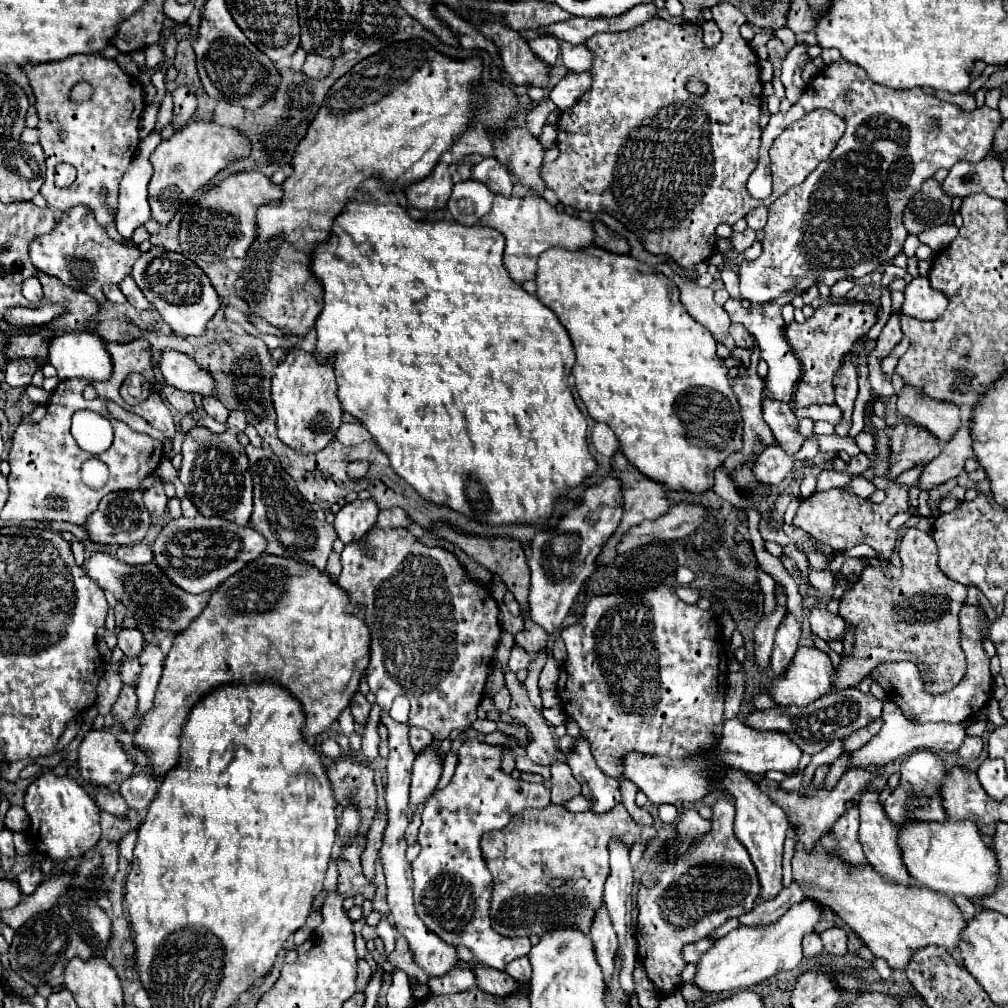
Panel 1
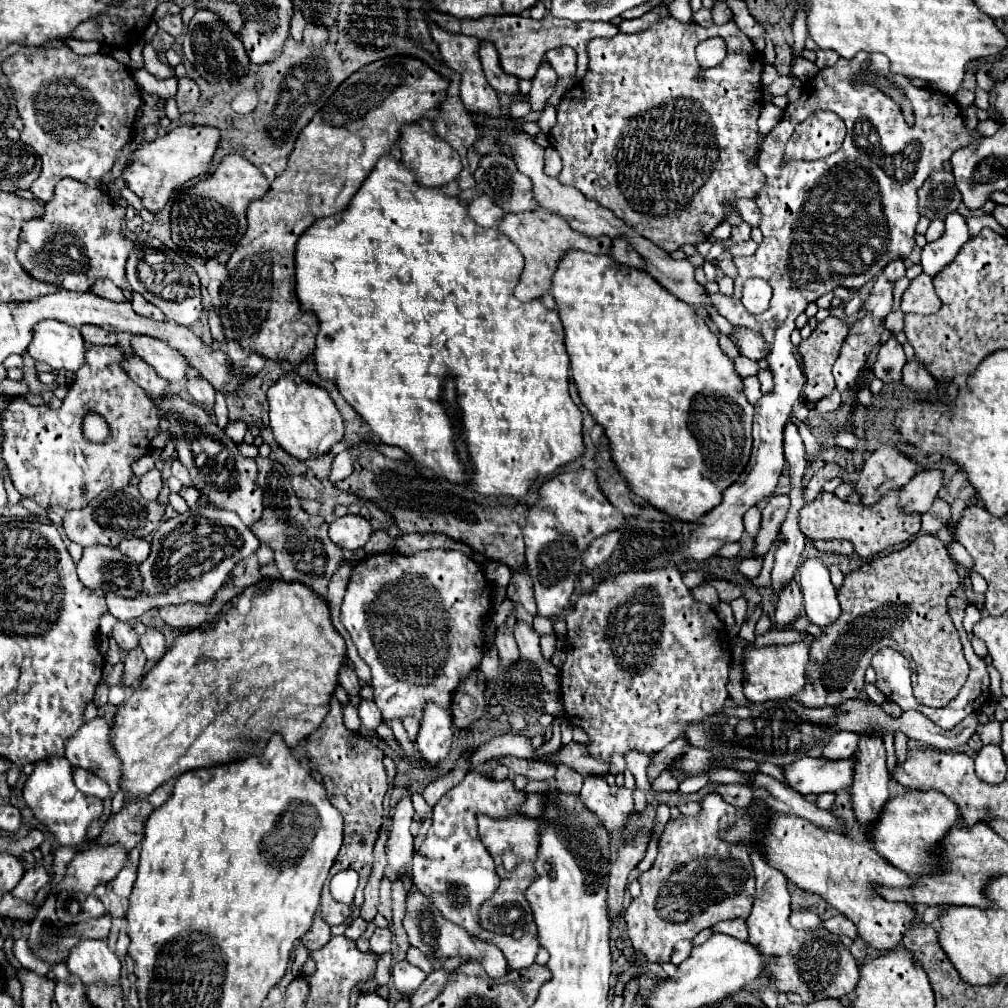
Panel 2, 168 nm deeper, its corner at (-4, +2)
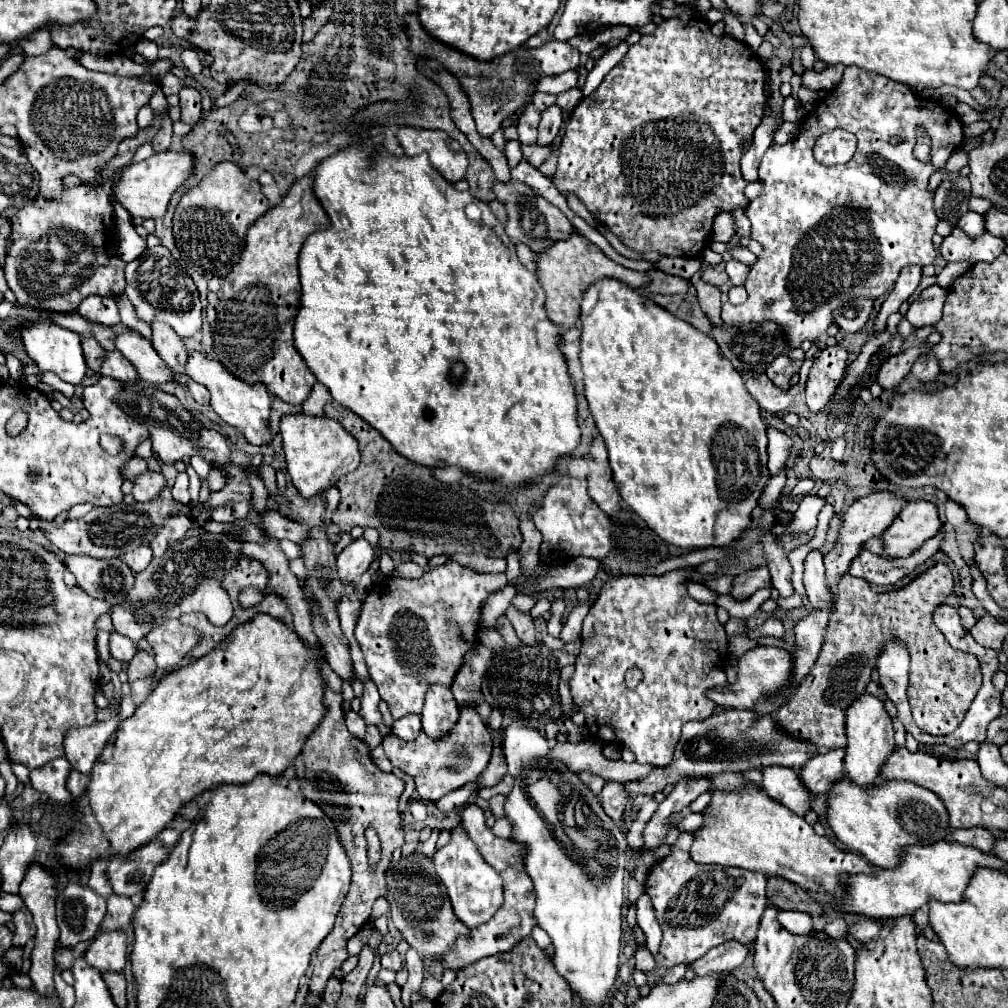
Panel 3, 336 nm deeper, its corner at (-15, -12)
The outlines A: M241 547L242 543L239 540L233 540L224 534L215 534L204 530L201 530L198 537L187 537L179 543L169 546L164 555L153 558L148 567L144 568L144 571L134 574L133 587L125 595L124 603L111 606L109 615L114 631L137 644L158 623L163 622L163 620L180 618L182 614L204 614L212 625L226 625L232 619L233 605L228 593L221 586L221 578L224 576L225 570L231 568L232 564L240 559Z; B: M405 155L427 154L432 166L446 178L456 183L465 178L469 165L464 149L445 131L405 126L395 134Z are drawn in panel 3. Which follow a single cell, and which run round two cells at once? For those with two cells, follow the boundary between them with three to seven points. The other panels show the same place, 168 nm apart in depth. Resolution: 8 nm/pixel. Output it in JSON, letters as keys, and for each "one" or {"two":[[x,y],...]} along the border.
{"A":"one","B":"one"}

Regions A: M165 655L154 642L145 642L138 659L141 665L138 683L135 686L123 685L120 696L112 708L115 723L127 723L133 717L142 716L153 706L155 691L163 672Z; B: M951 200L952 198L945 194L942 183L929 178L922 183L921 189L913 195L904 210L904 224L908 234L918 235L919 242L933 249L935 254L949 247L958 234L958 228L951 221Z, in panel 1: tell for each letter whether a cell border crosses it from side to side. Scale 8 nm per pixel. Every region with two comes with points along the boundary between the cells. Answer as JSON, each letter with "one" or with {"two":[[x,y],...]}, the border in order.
{"A":{"two":[[135,686],[137,701],[138,715]]},"B":{"two":[[950,221],[930,226],[918,235]]}}

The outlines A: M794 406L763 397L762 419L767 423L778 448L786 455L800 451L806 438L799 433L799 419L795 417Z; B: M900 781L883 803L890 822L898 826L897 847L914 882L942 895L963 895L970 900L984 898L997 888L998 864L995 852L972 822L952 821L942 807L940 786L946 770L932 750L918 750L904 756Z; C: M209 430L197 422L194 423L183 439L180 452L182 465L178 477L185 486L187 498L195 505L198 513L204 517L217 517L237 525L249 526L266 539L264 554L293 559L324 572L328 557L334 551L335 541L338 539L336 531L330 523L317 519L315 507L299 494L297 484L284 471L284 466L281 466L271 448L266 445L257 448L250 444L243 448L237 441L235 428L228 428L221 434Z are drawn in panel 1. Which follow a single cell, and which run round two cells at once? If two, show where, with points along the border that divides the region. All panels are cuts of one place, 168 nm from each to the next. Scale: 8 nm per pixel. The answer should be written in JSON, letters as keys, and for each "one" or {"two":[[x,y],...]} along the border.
{"A":"one","B":{"two":[[947,817],[943,821],[908,820],[898,826]]},"C":{"two":[[244,448],[253,483],[253,508],[247,523],[248,525]]}}

